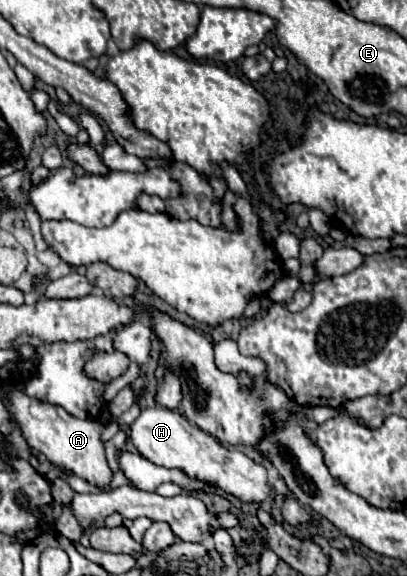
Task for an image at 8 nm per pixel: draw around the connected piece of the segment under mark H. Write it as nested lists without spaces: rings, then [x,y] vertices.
[[[146,407],[140,411],[138,419],[130,425],[130,439],[142,457],[152,461],[154,465],[182,469],[190,473],[190,477],[198,477],[200,481],[210,481],[212,485],[224,489],[226,493],[250,503],[272,503],[274,491],[268,485],[268,473],[262,465],[254,463],[240,451],[230,451],[222,447],[214,437],[200,431],[196,425],[190,425],[186,417],[178,411],[162,409],[162,407]]]

